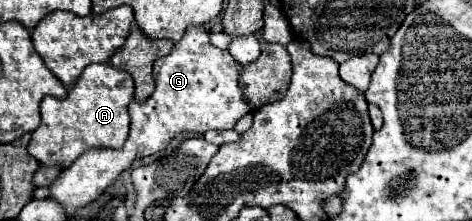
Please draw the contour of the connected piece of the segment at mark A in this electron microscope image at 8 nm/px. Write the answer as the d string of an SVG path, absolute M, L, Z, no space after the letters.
M91 63L83 69L65 99L47 95L41 101L41 125L31 133L27 151L43 165L69 167L91 147L119 149L129 135L127 105L133 99L133 79L111 63Z

